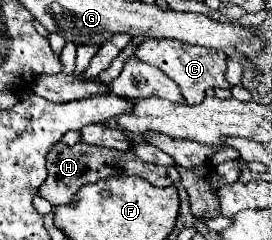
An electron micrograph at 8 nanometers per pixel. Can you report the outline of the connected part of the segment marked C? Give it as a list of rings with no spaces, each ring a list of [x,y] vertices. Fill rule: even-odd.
[[[148,39],[138,45],[136,57],[140,57],[140,61],[146,61],[146,63],[158,67],[160,71],[164,71],[178,85],[186,105],[202,103],[206,89],[216,89],[216,87],[228,89],[230,87],[230,83],[224,77],[224,73],[226,73],[224,51],[188,45],[188,43],[180,43],[176,39]]]

